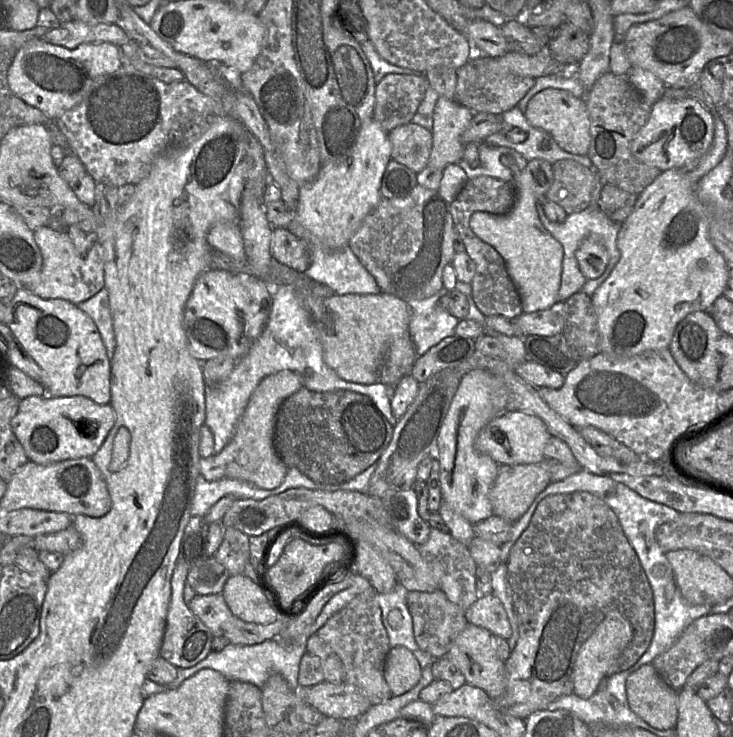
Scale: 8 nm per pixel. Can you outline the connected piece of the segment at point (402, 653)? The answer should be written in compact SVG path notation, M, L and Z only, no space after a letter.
M404 646L391 647L385 661L384 677L393 695L401 695L420 681L422 668L414 654Z

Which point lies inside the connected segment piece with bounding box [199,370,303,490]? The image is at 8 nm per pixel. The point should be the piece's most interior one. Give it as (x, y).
(250, 455)

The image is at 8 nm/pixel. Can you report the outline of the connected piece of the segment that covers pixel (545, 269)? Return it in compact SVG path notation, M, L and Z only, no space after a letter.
M544 159L528 161L527 166L514 174L515 202L505 214L474 212L470 218L472 231L491 245L504 259L507 271L522 300L524 313L546 310L559 301L563 247L544 227L536 204L553 181L553 166Z

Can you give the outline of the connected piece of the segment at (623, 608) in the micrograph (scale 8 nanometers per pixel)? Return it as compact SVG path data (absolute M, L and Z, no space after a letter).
M579 491L568 494L554 494L543 498L539 502L529 525L509 553L507 560L507 580L511 591L514 612L518 622L519 639L514 649L512 649L509 658L505 661L505 672L507 677L506 691L501 698L494 700L496 701L496 706L508 715L525 720L533 712L547 709L548 704L555 699L564 695L569 695L573 692L572 672L579 650L610 611L620 612L631 624L633 634L629 644L610 666L607 677L628 670L634 666L651 643L655 629L656 611L656 599L653 588L635 549L629 542L619 523L616 514L603 499L590 492Z

